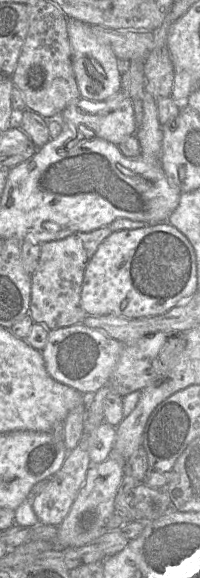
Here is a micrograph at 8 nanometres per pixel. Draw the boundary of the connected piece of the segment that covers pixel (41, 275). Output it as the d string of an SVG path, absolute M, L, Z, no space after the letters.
M108 226L91 232L77 232L64 239L41 244L37 269L31 275L29 314L49 331L82 323L87 316L81 306L85 269L98 246L112 233Z

